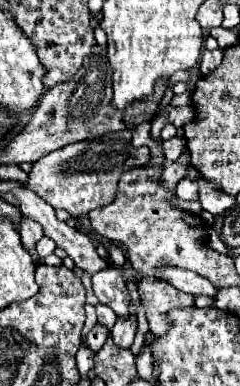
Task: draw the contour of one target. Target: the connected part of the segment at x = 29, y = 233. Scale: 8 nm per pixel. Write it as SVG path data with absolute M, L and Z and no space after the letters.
M23 219L21 227L19 227L19 235L21 235L23 247L27 249L27 253L33 257L35 263L39 263L39 255L35 251L35 243L43 237L43 229L39 227L39 223L35 223L33 219Z

